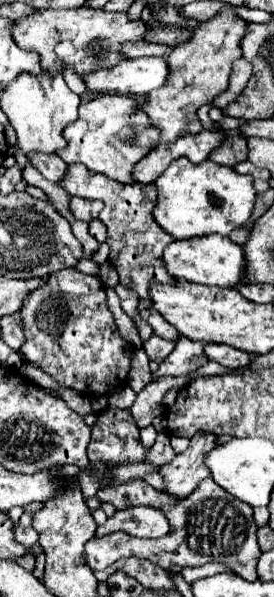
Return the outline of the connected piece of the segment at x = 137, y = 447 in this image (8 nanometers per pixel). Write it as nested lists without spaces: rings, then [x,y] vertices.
[[[109,407],[97,415],[87,453],[93,463],[135,463],[145,461],[149,449],[139,441],[139,427],[131,411]]]

